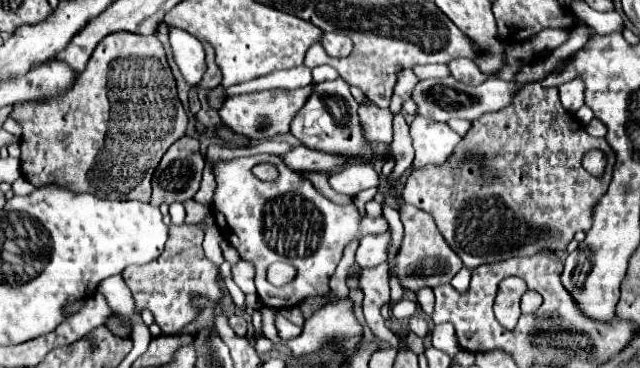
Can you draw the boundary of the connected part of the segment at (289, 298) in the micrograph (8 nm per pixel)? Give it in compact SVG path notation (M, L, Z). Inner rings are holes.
M252 155L252 157L236 157L236 159L216 159L212 161L212 171L216 177L216 193L212 199L212 215L214 221L224 235L224 239L240 253L242 259L254 263L256 267L256 289L260 295L262 305L272 309L284 309L302 303L308 297L324 295L328 291L328 281L334 275L334 269L338 261L342 259L342 253L346 245L354 239L362 239L366 235L380 235L388 231L388 221L384 217L368 217L360 215L358 207L354 203L350 205L336 205L324 195L320 195L310 181L302 179L296 171L288 171L284 163L276 155ZM260 163L270 163L278 169L278 181L260 181L252 169ZM274 261L286 261L298 269L298 275L292 283L284 287L274 287L266 281L266 269Z

